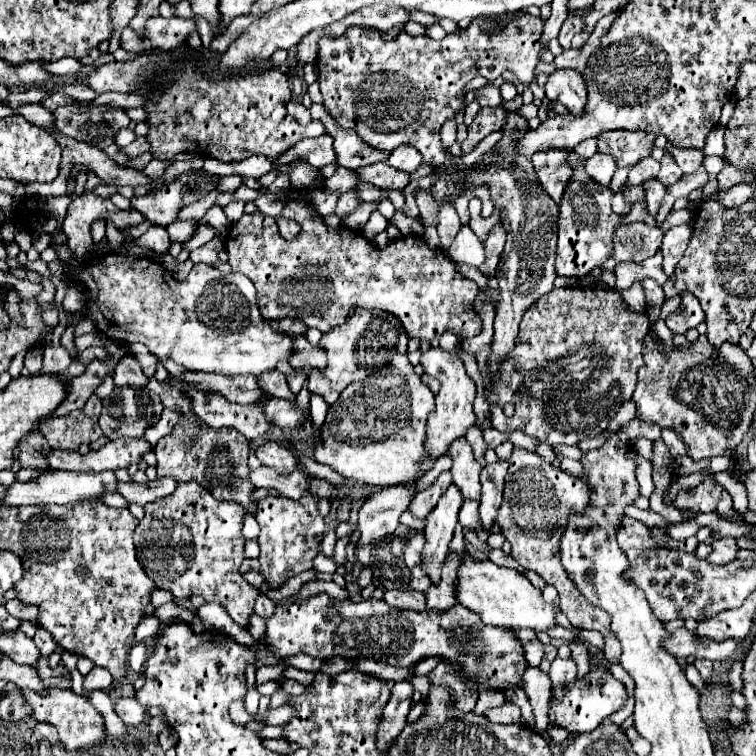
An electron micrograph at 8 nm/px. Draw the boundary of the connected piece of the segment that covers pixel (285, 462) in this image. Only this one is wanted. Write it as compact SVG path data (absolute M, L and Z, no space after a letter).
M262 442L256 446L254 454L264 466L274 468L282 476L288 476L290 472L296 470L296 458L288 448L284 448L278 442Z

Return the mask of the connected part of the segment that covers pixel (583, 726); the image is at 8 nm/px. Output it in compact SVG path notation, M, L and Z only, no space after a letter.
M602 668L590 670L590 674L582 682L574 682L570 686L552 688L552 696L558 700L550 706L550 722L556 722L564 728L568 728L572 734L580 734L586 730L594 730L598 722L602 722L606 716L618 712L628 702L626 686L616 680L610 672L604 672Z

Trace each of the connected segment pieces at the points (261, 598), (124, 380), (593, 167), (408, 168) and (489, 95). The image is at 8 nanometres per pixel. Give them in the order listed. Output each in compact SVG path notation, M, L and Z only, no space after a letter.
M260 592L258 598L256 598L256 604L254 604L254 612L262 618L268 618L274 612L274 606L276 606L276 602L270 600L264 592Z
M124 356L114 370L116 386L146 386L148 378L142 372L140 362L134 356Z
M596 152L592 158L586 160L586 172L588 176L592 176L596 182L600 184L610 184L614 172L616 172L616 164L614 164L614 156L610 154L600 154Z
M398 146L394 152L390 152L390 156L384 160L388 166L402 170L406 174L412 174L418 170L418 166L422 164L422 156L418 154L418 150L414 146Z
M488 84L488 86L484 86L484 88L477 90L475 99L481 107L504 106L504 98L502 98L500 90L498 88L494 88L492 84Z

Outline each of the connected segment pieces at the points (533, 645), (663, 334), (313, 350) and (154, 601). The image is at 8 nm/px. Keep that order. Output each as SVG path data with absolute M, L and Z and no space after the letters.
M530 642L524 646L524 654L530 667L538 667L544 657L544 647L540 642Z
M658 318L658 322L654 322L650 328L652 328L668 346L674 346L674 344L672 344L672 332L670 332L670 328L666 326L666 322L664 322L662 318Z
M294 336L294 354L290 358L290 366L302 368L302 372L310 374L312 370L322 370L326 366L326 352L320 346L312 346L306 336Z
M155 588L150 593L151 604L155 608L157 608L169 601L173 601L173 599L174 599L173 595L170 592L159 589L159 588Z

